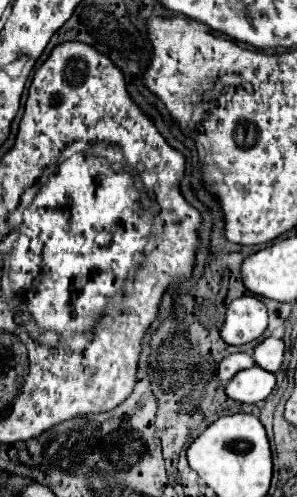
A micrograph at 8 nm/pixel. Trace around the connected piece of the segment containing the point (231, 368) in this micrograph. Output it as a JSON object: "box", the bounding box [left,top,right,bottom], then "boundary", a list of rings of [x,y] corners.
{"box":[219,352,255,382],"boundary":[[[239,352],[239,354],[231,354],[227,356],[221,364],[219,364],[219,378],[225,382],[225,380],[231,380],[237,372],[245,370],[245,368],[251,368],[255,366],[255,360],[253,356],[245,354],[245,352]]]}

